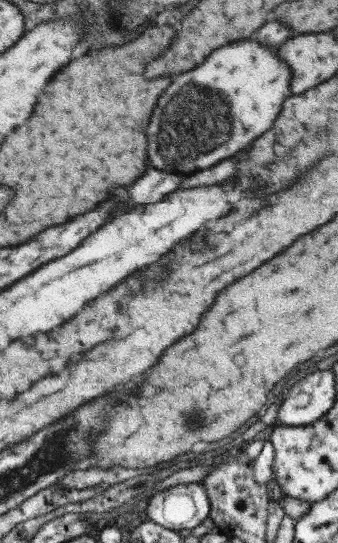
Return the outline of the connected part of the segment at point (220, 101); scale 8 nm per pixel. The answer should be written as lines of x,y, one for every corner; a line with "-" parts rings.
233,41
215,49
199,67
173,77
171,85
155,103
151,121
147,125
149,165
163,171
191,175
197,169
211,167
217,161
231,157
273,125
281,103
289,95
289,77
291,71
287,63
277,57
277,51
263,47
257,41

